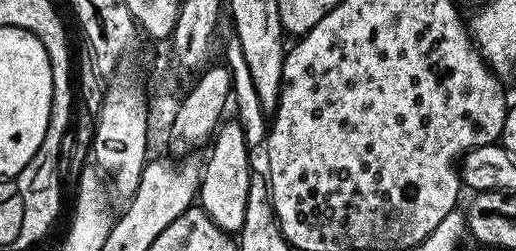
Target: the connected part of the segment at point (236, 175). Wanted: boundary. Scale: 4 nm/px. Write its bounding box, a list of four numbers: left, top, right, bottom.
[200,120,250,235]

